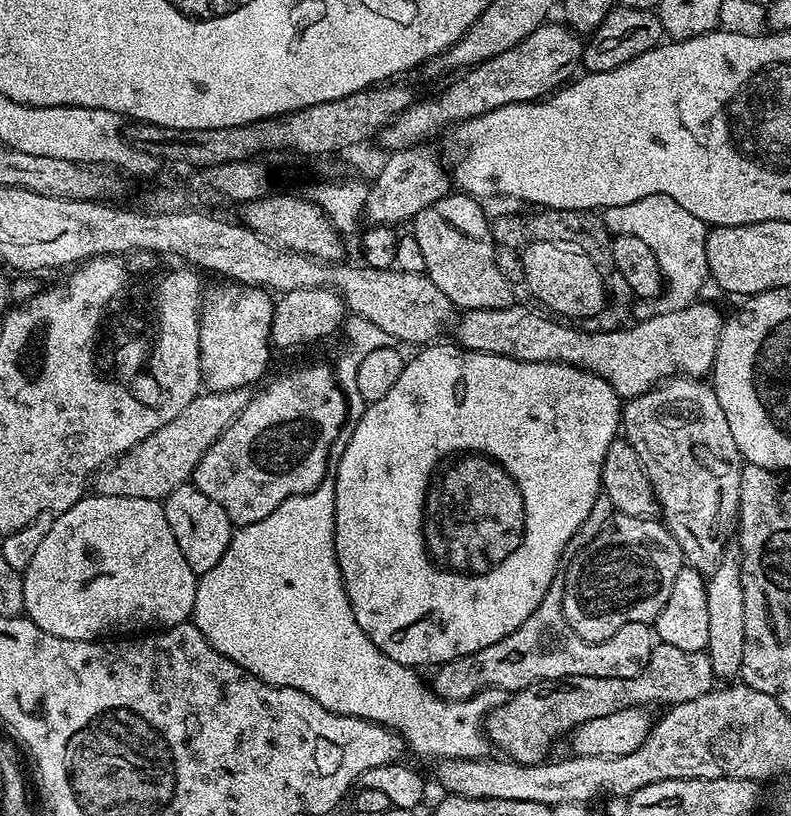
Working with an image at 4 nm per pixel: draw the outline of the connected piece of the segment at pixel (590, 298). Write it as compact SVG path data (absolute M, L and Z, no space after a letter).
M534 242L523 249L522 255L520 268L524 271L524 284L538 303L549 308L549 313L560 318L573 316L576 320L587 321L599 316L606 307L604 278L582 250L558 242Z

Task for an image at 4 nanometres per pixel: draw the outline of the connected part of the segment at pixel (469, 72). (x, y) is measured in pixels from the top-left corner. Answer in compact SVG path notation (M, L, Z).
M545 22L526 34L518 46L510 46L510 50L502 50L502 54L461 71L455 77L457 80L437 96L429 100L417 99L379 132L378 144L387 150L410 148L439 128L451 129L463 121L473 120L475 116L498 110L498 106L527 104L529 100L547 97L569 83L574 76L572 71L581 67L585 41L563 23L552 23Z

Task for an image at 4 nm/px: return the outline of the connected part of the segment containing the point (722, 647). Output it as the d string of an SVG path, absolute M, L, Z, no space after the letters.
M729 546L707 577L706 605L710 636L706 649L713 677L720 682L732 682L739 677L742 650L746 646L746 606L742 602L742 566L739 547Z

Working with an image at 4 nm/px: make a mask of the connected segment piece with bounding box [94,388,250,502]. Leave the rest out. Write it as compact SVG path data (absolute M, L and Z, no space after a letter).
M231 388L226 392L201 391L183 405L173 420L165 419L150 438L134 446L115 462L94 476L94 492L110 498L150 498L164 501L178 486L189 483L192 471L220 435L246 410L250 399L247 388Z

